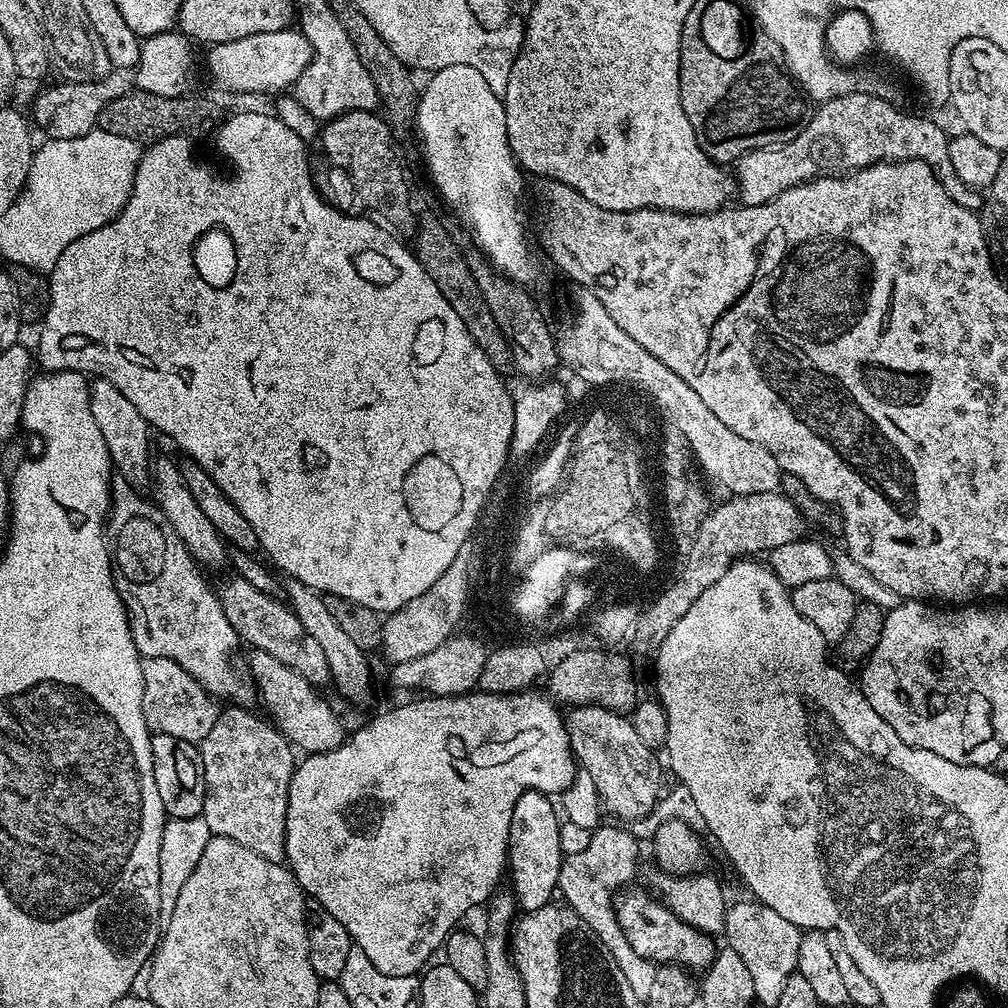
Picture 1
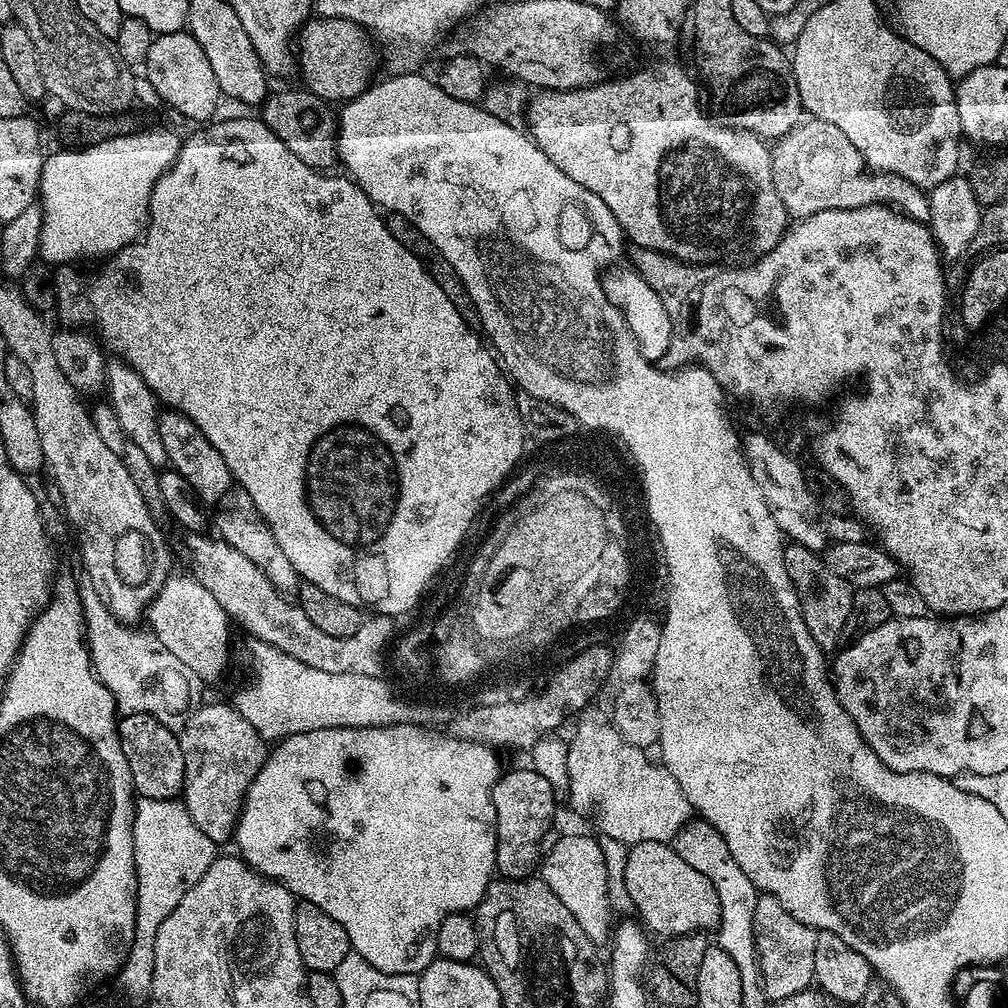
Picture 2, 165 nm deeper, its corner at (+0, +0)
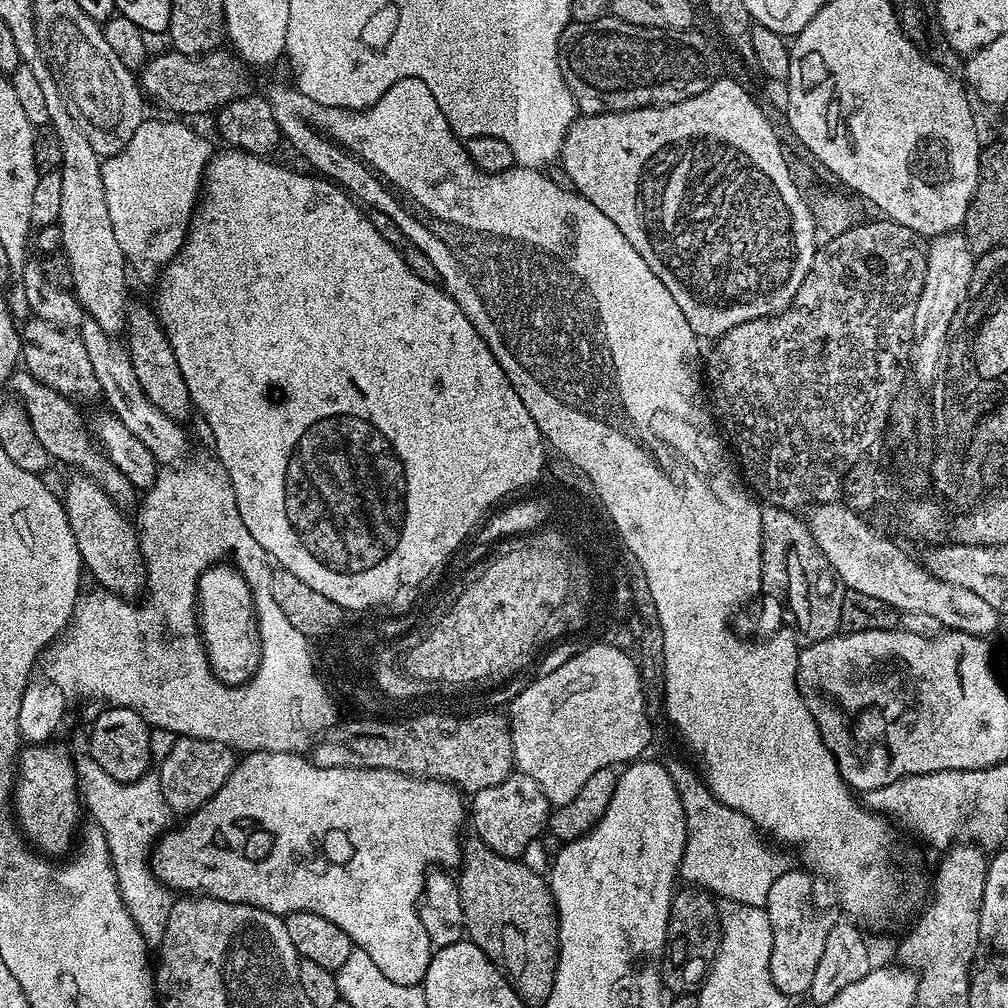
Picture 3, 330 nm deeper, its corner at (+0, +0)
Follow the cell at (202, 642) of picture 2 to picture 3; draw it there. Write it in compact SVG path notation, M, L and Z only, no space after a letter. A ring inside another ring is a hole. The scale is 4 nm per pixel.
M83 474L72 475L62 491L62 499L70 530L74 530L74 542L78 542L81 565L92 571L101 589L127 600L135 599L137 592L145 591L147 575L137 529L124 521L125 513L103 492L98 482Z

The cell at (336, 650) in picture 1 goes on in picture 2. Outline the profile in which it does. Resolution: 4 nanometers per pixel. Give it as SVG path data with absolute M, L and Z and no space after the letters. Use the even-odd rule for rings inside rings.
M233 487L232 491L227 492L224 496L220 510L221 512L214 516L214 528L216 524L217 530L220 531L217 532L219 539L234 546L234 550L238 550L238 554L243 554L249 562L254 562L254 566L258 566L258 570L262 570L263 574L266 574L266 578L278 592L295 593L302 581L294 570L294 562L290 562L290 558L286 558L282 546L278 546L278 538L274 538L270 526L262 518L258 506L254 506L250 494L246 494L246 490L242 487Z

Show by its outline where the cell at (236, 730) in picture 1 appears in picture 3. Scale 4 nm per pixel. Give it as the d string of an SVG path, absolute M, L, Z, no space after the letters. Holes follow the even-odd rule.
M181 736L171 741L167 754L159 761L160 785L169 809L173 813L195 814L207 802L222 790L226 778L237 768L238 756L226 744L213 740L199 740Z

